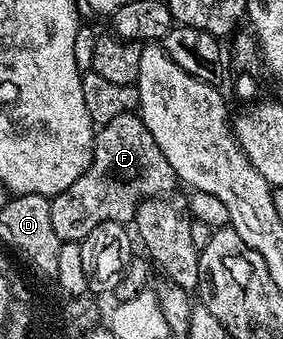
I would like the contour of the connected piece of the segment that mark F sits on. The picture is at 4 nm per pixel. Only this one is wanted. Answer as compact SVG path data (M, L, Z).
M130 113L107 121L94 134L93 160L88 169L63 193L52 196L51 225L55 233L66 243L76 243L87 237L95 225L113 219L126 225L134 222L141 200L161 197L175 184L171 161L163 155L163 149L155 145L155 137L143 125L140 114Z

